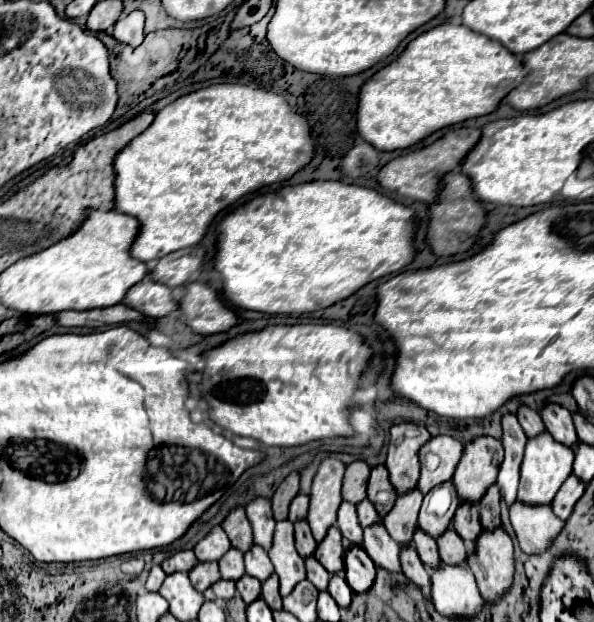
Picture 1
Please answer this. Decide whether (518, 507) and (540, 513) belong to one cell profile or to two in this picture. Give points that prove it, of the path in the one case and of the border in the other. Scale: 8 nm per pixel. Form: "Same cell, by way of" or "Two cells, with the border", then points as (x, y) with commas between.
Same cell, by way of (525, 518)

